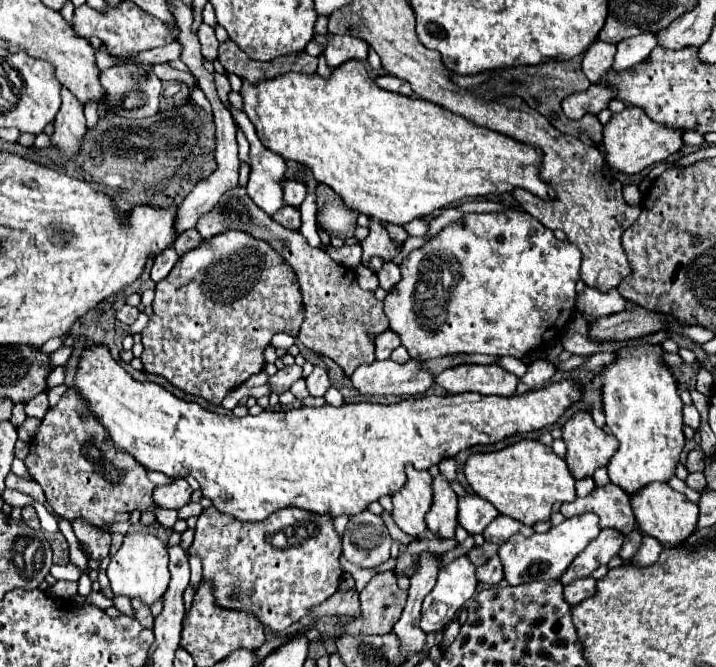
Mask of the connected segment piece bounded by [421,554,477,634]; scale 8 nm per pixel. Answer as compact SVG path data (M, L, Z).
M463 554L449 566L441 568L435 588L423 602L421 628L429 632L443 630L457 614L457 610L475 594L477 566Z

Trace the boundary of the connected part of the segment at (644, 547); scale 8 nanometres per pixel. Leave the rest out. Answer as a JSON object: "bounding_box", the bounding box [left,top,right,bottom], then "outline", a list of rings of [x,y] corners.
{"bounding_box":[633,536,663,566],"outline":[[[643,536],[643,544],[641,544],[641,550],[635,554],[633,558],[633,564],[637,566],[643,566],[643,564],[653,564],[659,554],[663,552],[663,544],[659,544],[655,538],[651,536]]]}

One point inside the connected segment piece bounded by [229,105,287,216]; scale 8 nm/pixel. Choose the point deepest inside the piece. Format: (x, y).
(268, 170)

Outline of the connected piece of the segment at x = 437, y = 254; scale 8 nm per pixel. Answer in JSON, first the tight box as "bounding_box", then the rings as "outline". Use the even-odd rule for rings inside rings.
{"bounding_box":[385,212,581,360],"outline":[[[493,212],[493,214],[465,214],[461,220],[445,226],[431,242],[425,242],[419,250],[413,250],[401,262],[401,280],[385,296],[385,314],[389,318],[389,328],[401,336],[401,344],[409,350],[409,356],[429,360],[445,354],[491,354],[491,356],[515,356],[523,358],[529,352],[543,348],[553,336],[559,336],[575,312],[575,284],[579,280],[581,250],[569,240],[557,240],[553,230],[543,226],[539,220],[525,212]]]}

